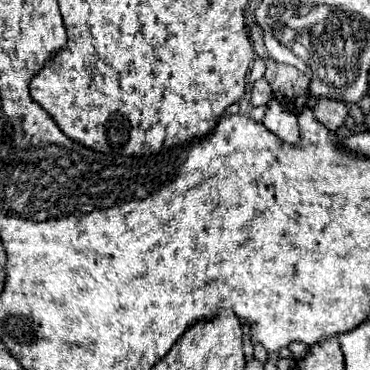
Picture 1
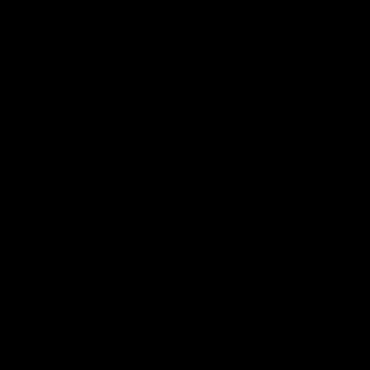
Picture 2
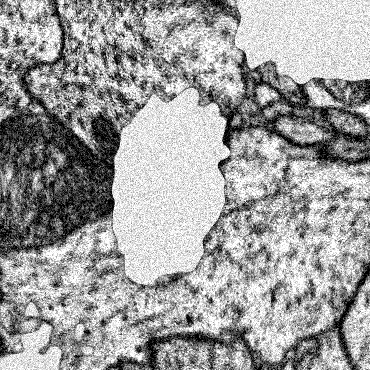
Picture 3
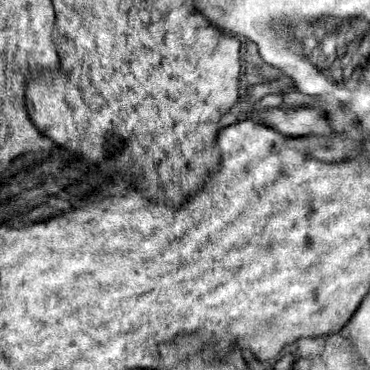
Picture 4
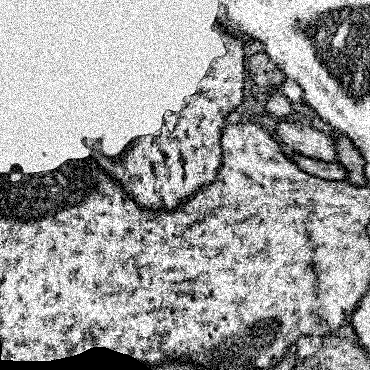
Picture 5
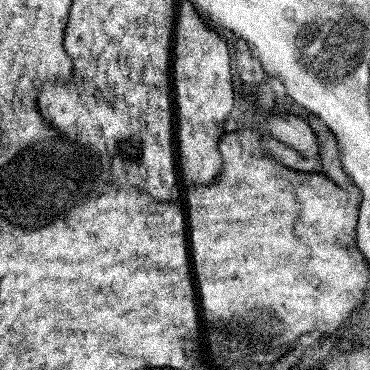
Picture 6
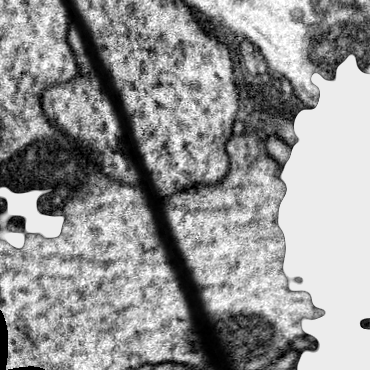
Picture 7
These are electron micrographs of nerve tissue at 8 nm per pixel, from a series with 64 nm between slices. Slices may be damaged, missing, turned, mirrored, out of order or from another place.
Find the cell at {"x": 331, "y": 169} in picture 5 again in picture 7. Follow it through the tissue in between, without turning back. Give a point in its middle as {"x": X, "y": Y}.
{"x": 278, "y": 150}

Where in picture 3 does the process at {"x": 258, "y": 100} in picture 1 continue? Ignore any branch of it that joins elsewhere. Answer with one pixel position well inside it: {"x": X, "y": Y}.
{"x": 265, "y": 94}

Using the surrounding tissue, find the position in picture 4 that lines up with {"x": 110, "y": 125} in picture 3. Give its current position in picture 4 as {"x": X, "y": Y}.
{"x": 116, "y": 129}

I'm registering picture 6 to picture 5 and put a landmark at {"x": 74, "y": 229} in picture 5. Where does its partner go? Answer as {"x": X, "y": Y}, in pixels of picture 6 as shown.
{"x": 87, "y": 233}

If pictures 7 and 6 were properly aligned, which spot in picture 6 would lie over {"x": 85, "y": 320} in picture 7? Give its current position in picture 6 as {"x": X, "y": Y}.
{"x": 85, "y": 323}

